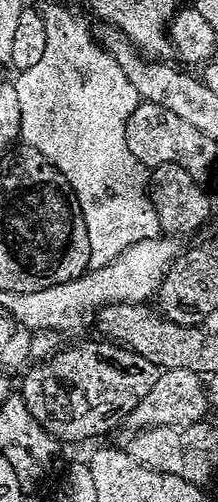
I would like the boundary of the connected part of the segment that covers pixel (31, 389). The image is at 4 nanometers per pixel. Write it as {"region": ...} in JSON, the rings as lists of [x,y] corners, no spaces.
{"region":[[[100,341],[101,343],[85,343],[82,347],[65,347],[49,356],[48,359],[40,362],[37,367],[33,368],[29,376],[25,379],[25,384],[19,387],[19,393],[27,401],[27,409],[31,409],[31,417],[35,417],[35,421],[39,421],[39,425],[43,425],[43,429],[47,429],[47,433],[51,433],[62,444],[81,443],[84,439],[93,439],[96,435],[105,435],[112,427],[117,427],[120,423],[124,424],[128,420],[129,414],[135,409],[143,397],[147,397],[147,393],[151,393],[151,389],[155,389],[155,381],[159,381],[161,371],[151,361],[147,361],[147,357],[139,357],[139,353],[130,351],[124,345],[118,345],[112,341]]]}

